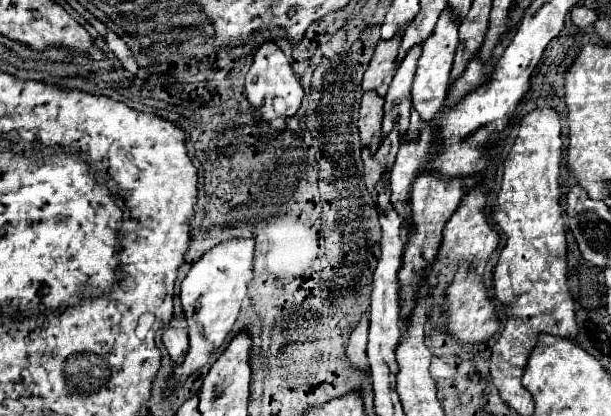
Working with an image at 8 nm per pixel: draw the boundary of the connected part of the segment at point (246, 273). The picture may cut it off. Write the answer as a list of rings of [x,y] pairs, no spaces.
[[[231,239],[229,243],[219,243],[213,251],[205,253],[183,279],[179,297],[189,329],[189,351],[185,361],[175,365],[171,375],[167,377],[163,397],[169,397],[177,385],[183,385],[189,375],[193,375],[199,367],[207,365],[211,353],[223,345],[225,337],[233,329],[233,323],[247,293],[247,283],[253,277],[253,247],[255,243],[251,239]]]

